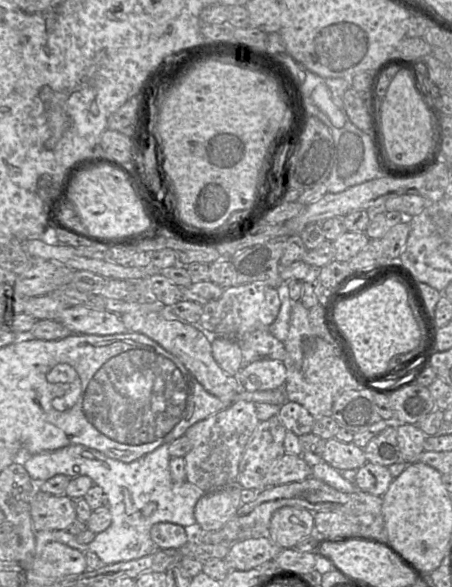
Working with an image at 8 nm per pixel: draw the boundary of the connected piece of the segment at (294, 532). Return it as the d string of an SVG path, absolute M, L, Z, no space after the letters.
M293 506L274 512L268 527L268 537L281 549L295 548L304 537L313 534L314 513Z

